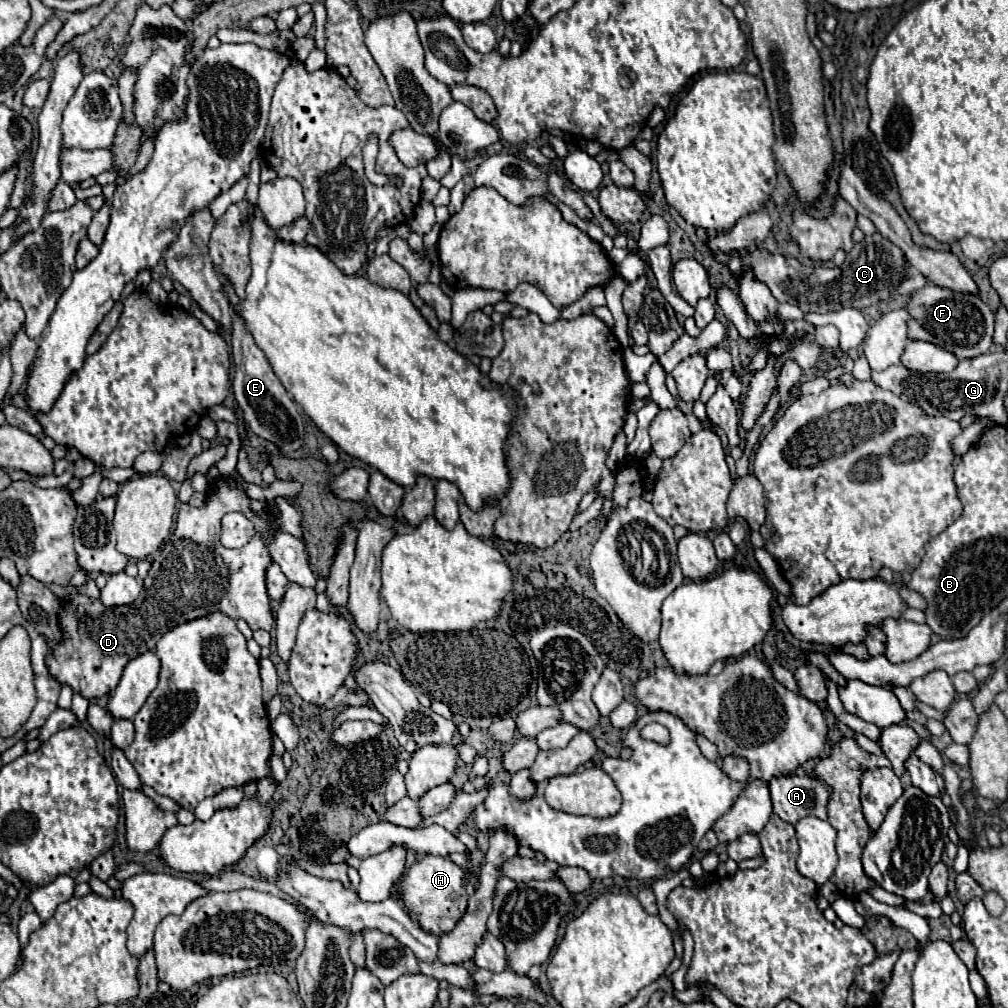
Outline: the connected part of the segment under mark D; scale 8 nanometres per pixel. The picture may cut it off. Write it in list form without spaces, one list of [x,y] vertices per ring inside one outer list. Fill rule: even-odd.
[[[217,477],[209,489],[211,493],[201,507],[191,507],[187,503],[179,507],[175,531],[151,563],[145,583],[145,603],[141,607],[123,605],[109,609],[101,605],[101,601],[91,601],[85,595],[73,595],[63,601],[61,625],[67,641],[53,645],[53,655],[49,657],[49,671],[53,671],[59,683],[71,685],[73,691],[81,691],[87,699],[103,697],[119,683],[123,667],[133,657],[149,651],[143,639],[155,639],[157,643],[169,631],[169,623],[173,629],[175,625],[207,617],[215,611],[235,621],[245,619],[253,631],[271,631],[275,619],[269,605],[265,571],[273,561],[265,539],[275,535],[277,529],[251,511],[251,499],[245,495],[243,487],[231,485],[225,477]],[[231,511],[245,513],[257,529],[255,537],[241,549],[227,549],[219,541],[221,519]]]

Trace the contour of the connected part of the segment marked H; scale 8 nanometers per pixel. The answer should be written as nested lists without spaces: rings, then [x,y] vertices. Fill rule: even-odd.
[[[425,855],[423,859],[411,865],[409,873],[403,875],[403,881],[395,885],[395,889],[401,891],[407,911],[413,911],[413,915],[421,915],[417,923],[425,931],[433,935],[441,935],[455,927],[455,917],[461,919],[461,915],[465,913],[465,907],[467,907],[465,885],[467,885],[465,873],[461,871],[459,865],[455,865],[451,859],[445,859],[445,857]]]

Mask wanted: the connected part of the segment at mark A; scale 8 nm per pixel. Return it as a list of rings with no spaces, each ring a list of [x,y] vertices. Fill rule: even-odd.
[[[791,773],[791,775],[777,775],[769,781],[769,789],[771,789],[771,799],[773,799],[773,811],[787,823],[795,825],[799,819],[803,817],[817,817],[817,819],[827,819],[827,803],[829,797],[833,793],[833,789],[819,781],[813,775],[799,775],[799,773]]]

